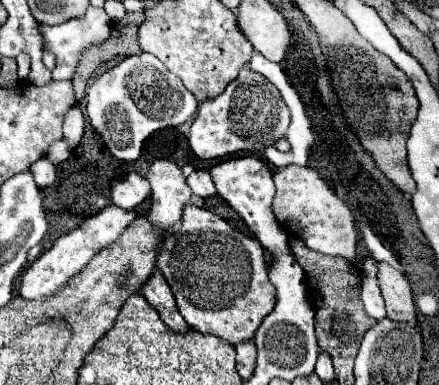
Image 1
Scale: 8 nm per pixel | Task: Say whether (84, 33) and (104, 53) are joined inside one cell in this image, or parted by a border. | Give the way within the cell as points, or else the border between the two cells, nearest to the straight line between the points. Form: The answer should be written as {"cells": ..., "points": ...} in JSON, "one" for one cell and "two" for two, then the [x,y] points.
{"cells":"two","points":[[73,80],[84,52],[91,47],[101,45],[111,36],[109,23]]}

